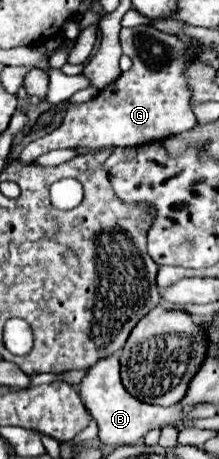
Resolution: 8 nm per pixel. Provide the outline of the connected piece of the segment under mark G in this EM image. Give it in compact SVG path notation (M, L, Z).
M151 26L121 28L121 48L133 60L131 70L123 72L111 86L101 90L91 102L71 106L61 126L33 142L29 142L17 162L31 164L37 156L57 148L109 148L109 146L137 146L149 140L161 140L167 136L191 130L197 124L193 110L189 108L191 90L185 82L185 66L189 66L185 42L181 38L159 32Z

